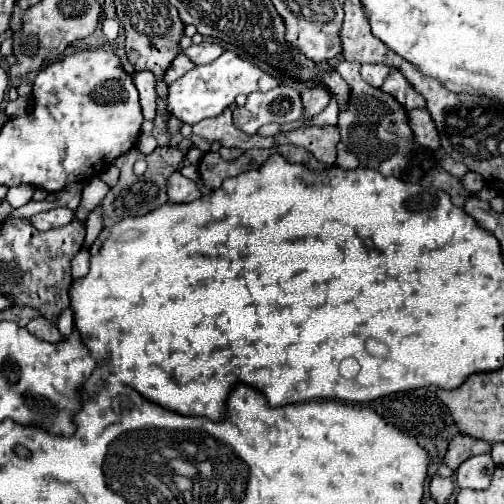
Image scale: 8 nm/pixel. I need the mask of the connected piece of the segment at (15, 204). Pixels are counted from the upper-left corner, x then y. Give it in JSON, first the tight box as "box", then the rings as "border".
{"box":[6,185,34,209],"border":[[[26,185],[11,187],[6,195],[6,200],[15,209],[26,205],[32,199],[32,193],[34,193],[34,189],[32,187],[26,187]]]}

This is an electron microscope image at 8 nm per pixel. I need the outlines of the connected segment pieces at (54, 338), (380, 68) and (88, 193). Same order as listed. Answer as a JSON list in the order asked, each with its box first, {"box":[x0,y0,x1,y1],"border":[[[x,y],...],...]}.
[{"box":[26,317,60,343],"border":[[[36,317],[34,321],[30,321],[30,323],[26,325],[26,329],[28,329],[34,337],[38,337],[38,339],[42,339],[42,341],[60,343],[60,333],[58,333],[58,329],[56,329],[52,323],[48,323],[44,317]]]},{"box":[360,65,390,87],"border":[[[362,65],[360,75],[366,83],[370,83],[372,87],[382,87],[382,81],[386,79],[386,75],[390,73],[390,69],[386,65]]]},{"box":[76,177,108,221],"border":[[[90,177],[84,181],[84,193],[82,193],[82,203],[76,211],[76,219],[84,221],[88,217],[88,213],[104,199],[104,195],[108,193],[108,185],[100,179],[100,177]]]}]

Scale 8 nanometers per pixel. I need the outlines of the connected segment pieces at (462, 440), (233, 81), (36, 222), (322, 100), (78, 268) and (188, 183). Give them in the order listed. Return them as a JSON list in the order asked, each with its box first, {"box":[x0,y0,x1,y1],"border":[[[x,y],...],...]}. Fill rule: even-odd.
[{"box":[444,435,492,469],"border":[[[458,435],[454,437],[454,441],[450,441],[448,453],[444,457],[444,463],[448,463],[452,469],[456,469],[464,459],[472,457],[472,455],[480,455],[480,453],[490,453],[492,445],[468,435]]]},{"box":[166,51,280,125],"border":[[[224,51],[216,61],[208,63],[208,65],[196,65],[192,71],[182,75],[168,87],[166,111],[170,115],[174,115],[176,119],[180,119],[182,123],[194,125],[202,119],[220,115],[226,107],[230,107],[234,103],[234,97],[240,93],[250,95],[254,91],[270,91],[278,85],[280,85],[280,81],[274,75],[264,73],[254,63],[236,57],[234,51]]]},{"box":[30,207,74,231],"border":[[[58,207],[58,209],[50,209],[46,213],[40,213],[40,215],[34,215],[30,217],[32,225],[40,231],[48,231],[48,229],[56,229],[56,227],[62,227],[62,225],[68,225],[70,221],[74,219],[74,213],[66,207]]]},{"box":[302,87,330,119],"border":[[[312,87],[312,89],[306,89],[302,93],[302,105],[304,105],[304,113],[302,113],[302,119],[312,119],[316,117],[318,113],[322,113],[326,109],[326,105],[330,103],[330,93],[324,89],[324,87]]]},{"box":[72,247,88,277],"border":[[[82,247],[80,253],[76,253],[76,257],[72,259],[72,277],[84,277],[88,273],[88,251]]]},{"box":[168,171,202,203],"border":[[[180,171],[172,173],[168,177],[168,199],[172,203],[190,203],[194,199],[198,199],[202,193],[198,189],[198,185],[192,179],[186,179]]]}]

